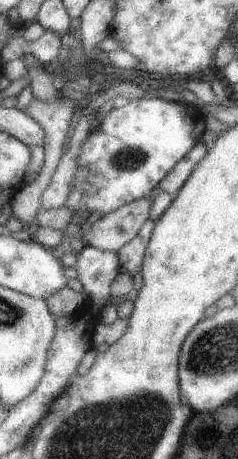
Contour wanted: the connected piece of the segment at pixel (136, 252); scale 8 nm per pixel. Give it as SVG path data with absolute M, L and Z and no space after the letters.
M146 218L144 224L140 226L140 230L136 232L136 236L133 236L120 250L117 250L119 271L126 270L131 277L138 272L150 232L152 232L152 226L154 226L154 221Z

